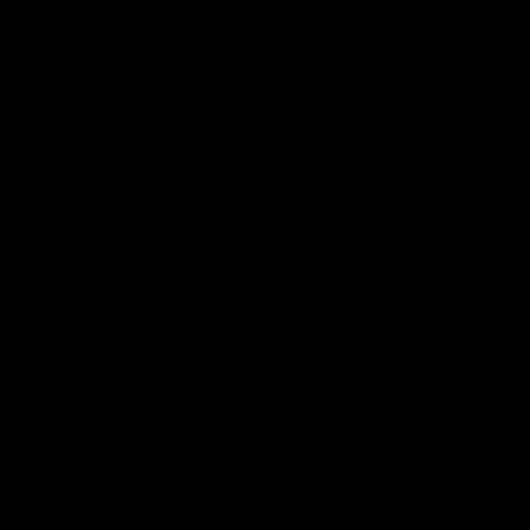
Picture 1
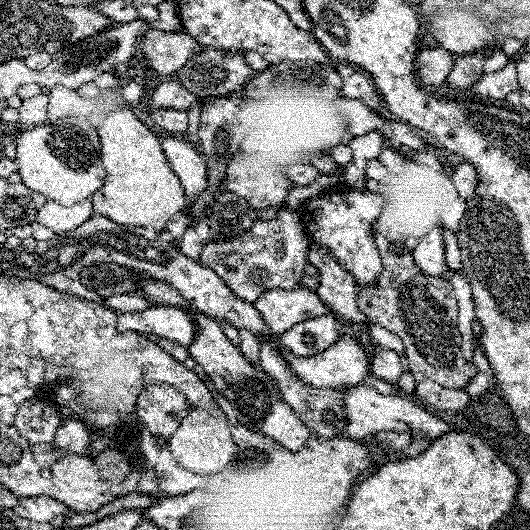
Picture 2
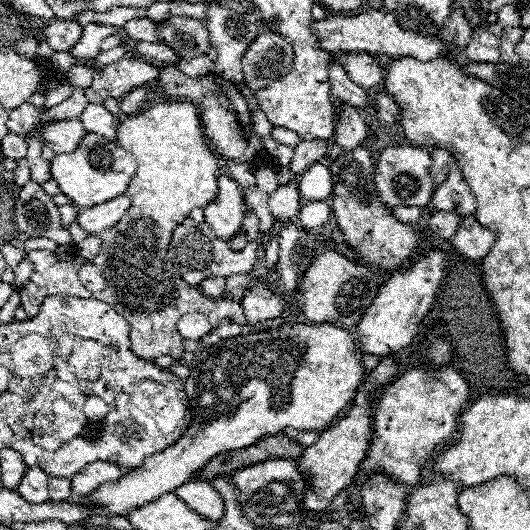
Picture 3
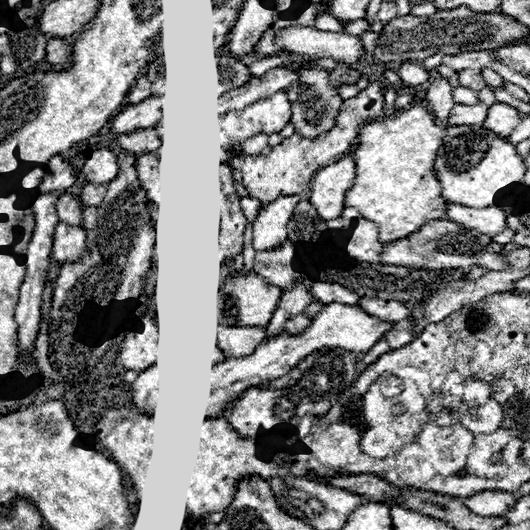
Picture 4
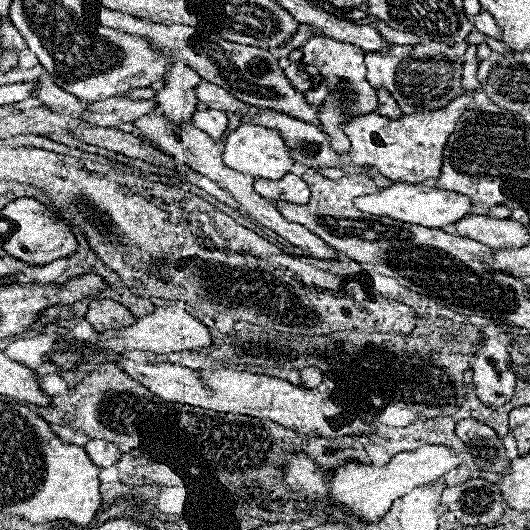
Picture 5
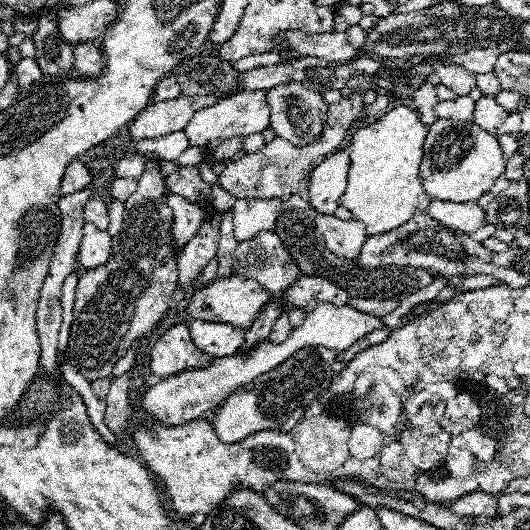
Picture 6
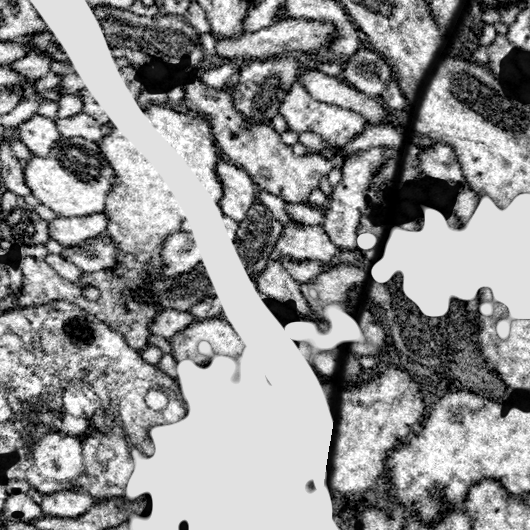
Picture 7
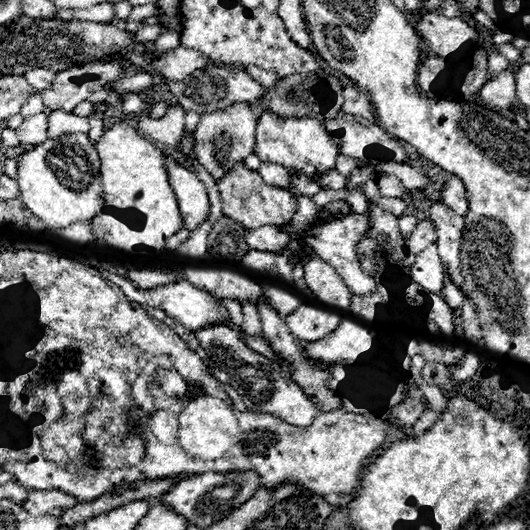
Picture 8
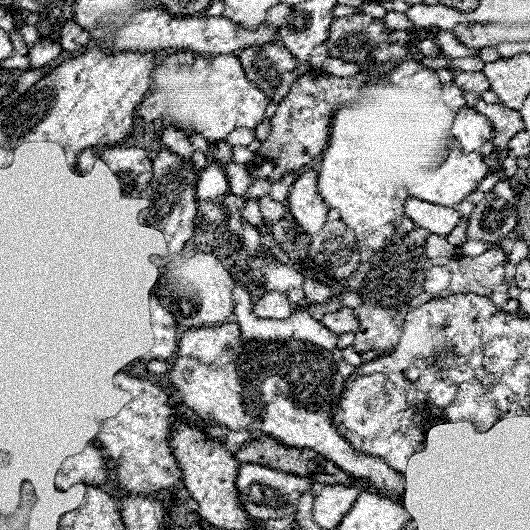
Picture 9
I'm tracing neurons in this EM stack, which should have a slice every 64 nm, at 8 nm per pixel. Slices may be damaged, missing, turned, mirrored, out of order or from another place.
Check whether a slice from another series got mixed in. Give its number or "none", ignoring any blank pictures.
5

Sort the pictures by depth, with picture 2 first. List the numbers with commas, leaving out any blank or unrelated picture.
2, 8, 6, 4, 7, 9, 3

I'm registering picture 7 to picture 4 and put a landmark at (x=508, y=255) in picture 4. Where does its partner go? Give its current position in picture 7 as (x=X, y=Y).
(x=43, y=263)

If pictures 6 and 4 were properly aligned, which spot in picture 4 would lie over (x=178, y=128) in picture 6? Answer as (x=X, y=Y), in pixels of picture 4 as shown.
(x=151, y=126)

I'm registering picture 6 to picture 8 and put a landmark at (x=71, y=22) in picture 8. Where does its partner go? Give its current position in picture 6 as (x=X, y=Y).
(x=455, y=7)

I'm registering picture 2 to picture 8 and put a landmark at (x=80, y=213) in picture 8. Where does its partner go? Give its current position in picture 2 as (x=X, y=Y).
(x=85, y=191)

